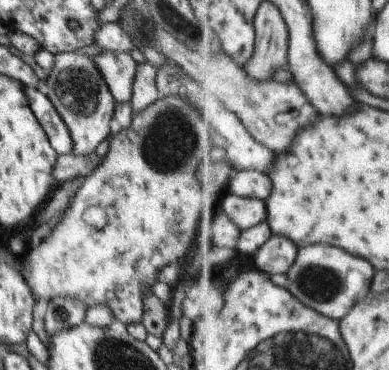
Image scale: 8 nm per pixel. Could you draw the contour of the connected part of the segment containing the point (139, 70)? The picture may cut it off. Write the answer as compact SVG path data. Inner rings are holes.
M149 61L136 63L129 102L133 111L143 110L158 98L157 88L155 87L155 71L155 66Z

